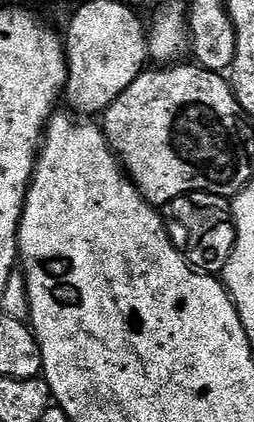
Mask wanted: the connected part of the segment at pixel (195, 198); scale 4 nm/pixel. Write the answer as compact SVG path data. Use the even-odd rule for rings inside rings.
M202 191L181 195L169 204L171 221L167 224L170 239L185 256L191 267L206 274L221 274L234 248L235 227L232 222L232 207L229 200Z

